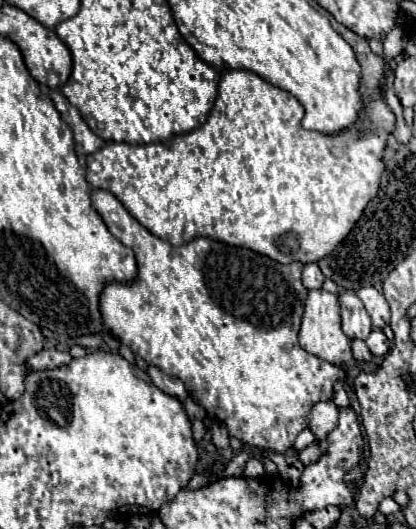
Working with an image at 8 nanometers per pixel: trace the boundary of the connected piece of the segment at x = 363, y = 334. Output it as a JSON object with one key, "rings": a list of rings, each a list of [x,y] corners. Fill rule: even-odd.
{"rings":[[[344,289],[338,293],[338,303],[340,303],[342,331],[350,339],[366,339],[372,331],[372,325],[360,297],[352,289]]]}

